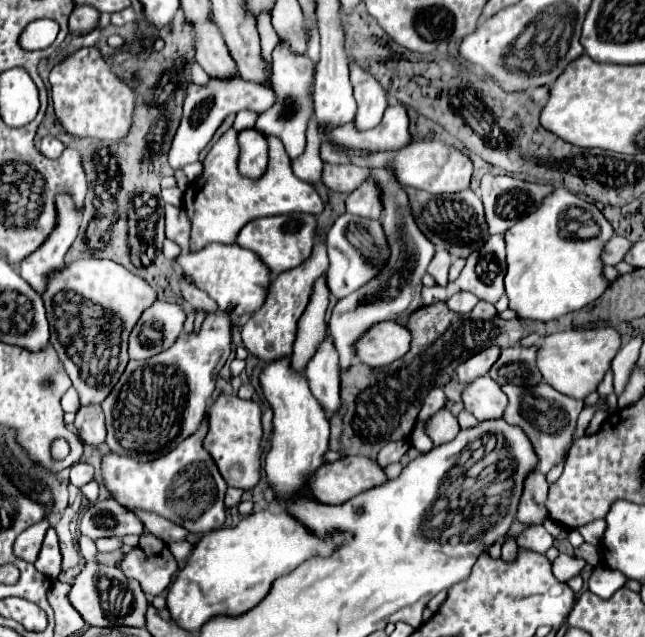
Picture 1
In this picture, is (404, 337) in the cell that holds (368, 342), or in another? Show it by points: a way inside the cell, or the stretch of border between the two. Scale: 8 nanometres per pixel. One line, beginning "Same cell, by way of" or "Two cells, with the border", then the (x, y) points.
Same cell, by way of (386, 338)

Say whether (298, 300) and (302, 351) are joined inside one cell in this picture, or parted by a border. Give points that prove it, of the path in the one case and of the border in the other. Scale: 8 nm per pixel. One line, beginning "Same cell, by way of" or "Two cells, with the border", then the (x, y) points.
Two cells, with the border (290, 356), (296, 341), (298, 322), (310, 303), (314, 284), (318, 278), (325, 275)

